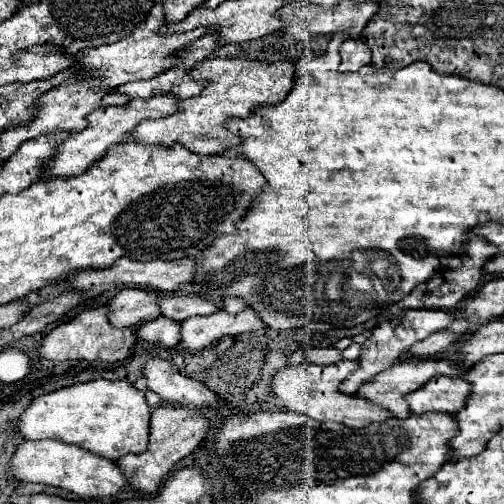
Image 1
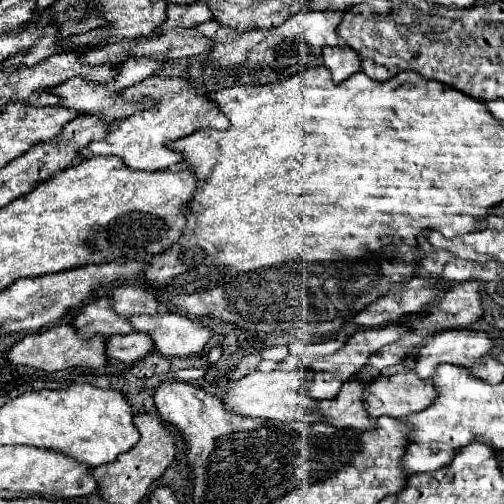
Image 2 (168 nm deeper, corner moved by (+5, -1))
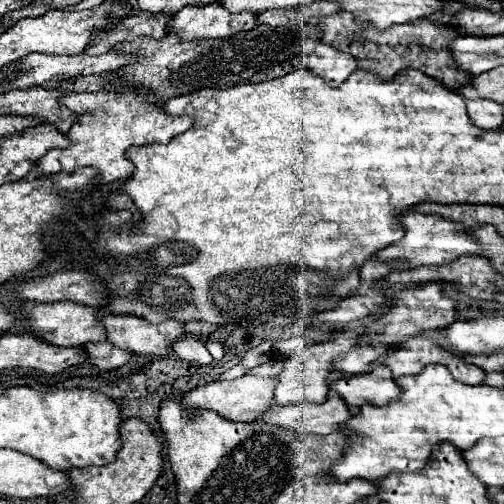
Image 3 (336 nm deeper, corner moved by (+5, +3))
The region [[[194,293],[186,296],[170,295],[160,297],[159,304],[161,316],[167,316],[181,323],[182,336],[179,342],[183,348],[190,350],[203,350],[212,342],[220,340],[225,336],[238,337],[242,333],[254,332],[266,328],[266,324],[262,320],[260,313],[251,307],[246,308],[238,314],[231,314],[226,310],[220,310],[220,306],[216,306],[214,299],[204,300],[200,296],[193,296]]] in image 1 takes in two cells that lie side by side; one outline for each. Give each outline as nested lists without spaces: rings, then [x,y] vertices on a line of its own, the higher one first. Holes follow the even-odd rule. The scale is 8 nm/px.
[[[194,293],[186,296],[170,295],[160,297],[159,304],[161,316],[167,316],[180,323],[194,316],[208,316],[220,310],[214,299],[204,300],[200,296],[193,296]]]
[[[248,307],[238,314],[231,314],[222,309],[208,316],[190,317],[183,320],[181,327],[179,345],[190,350],[203,350],[222,337],[238,337],[242,333],[262,330],[267,326],[260,313]]]

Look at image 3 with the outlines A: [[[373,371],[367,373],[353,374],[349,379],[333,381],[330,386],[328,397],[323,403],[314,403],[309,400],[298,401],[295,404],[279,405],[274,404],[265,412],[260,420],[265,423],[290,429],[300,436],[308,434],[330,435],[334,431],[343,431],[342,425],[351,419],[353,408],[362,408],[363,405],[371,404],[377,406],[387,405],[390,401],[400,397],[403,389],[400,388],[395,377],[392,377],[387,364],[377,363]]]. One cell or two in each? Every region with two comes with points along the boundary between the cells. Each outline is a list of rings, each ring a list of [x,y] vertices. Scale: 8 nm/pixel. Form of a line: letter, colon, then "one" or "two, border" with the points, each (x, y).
A: two, border (331, 391), (335, 391), (351, 409)

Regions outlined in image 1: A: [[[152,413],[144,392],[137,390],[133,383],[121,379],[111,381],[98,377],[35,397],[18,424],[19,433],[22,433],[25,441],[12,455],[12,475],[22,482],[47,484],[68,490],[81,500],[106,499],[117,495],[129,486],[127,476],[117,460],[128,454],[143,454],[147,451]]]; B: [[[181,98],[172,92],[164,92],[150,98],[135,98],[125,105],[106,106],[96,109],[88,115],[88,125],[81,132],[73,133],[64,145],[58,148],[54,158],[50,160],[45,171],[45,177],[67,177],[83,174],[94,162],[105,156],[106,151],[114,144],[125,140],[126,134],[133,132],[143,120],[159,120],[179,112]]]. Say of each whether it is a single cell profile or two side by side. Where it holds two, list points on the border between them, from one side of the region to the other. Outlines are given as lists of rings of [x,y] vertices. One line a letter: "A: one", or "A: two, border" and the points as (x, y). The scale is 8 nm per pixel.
A: two, border (25, 440), (40, 438), (60, 439), (82, 445), (94, 453), (116, 461)
B: one

